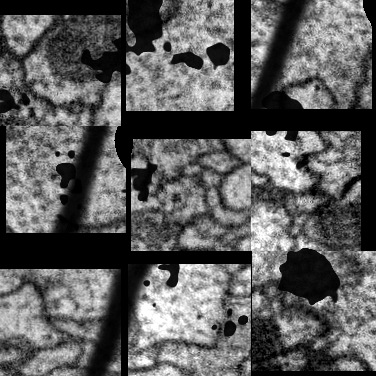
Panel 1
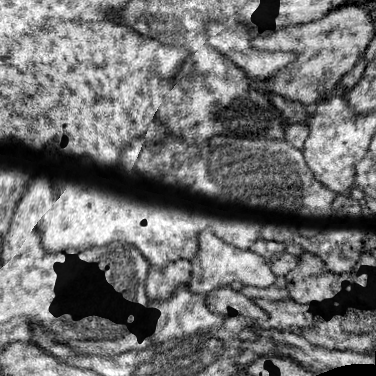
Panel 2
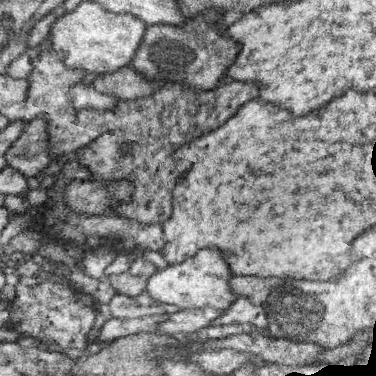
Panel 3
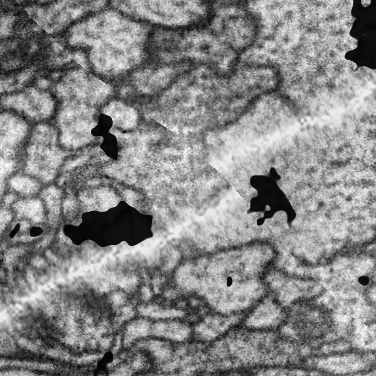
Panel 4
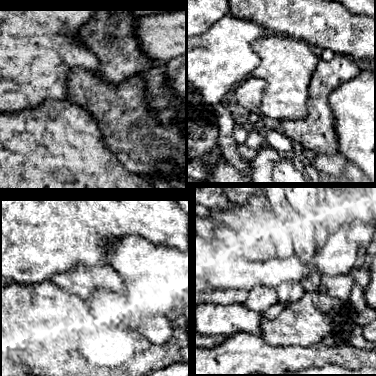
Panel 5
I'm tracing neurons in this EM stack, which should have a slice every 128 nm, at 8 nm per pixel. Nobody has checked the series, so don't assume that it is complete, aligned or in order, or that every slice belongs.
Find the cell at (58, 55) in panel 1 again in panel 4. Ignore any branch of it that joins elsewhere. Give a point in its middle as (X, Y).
(173, 164)

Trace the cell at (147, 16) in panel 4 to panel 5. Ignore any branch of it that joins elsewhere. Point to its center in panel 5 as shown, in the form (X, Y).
(164, 38)

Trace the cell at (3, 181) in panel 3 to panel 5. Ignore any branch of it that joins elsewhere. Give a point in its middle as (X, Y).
(335, 164)

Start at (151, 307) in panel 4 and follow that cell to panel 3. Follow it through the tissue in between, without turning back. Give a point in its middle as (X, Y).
(121, 308)

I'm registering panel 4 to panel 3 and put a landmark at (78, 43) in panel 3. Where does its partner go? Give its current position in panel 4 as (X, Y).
(69, 40)

